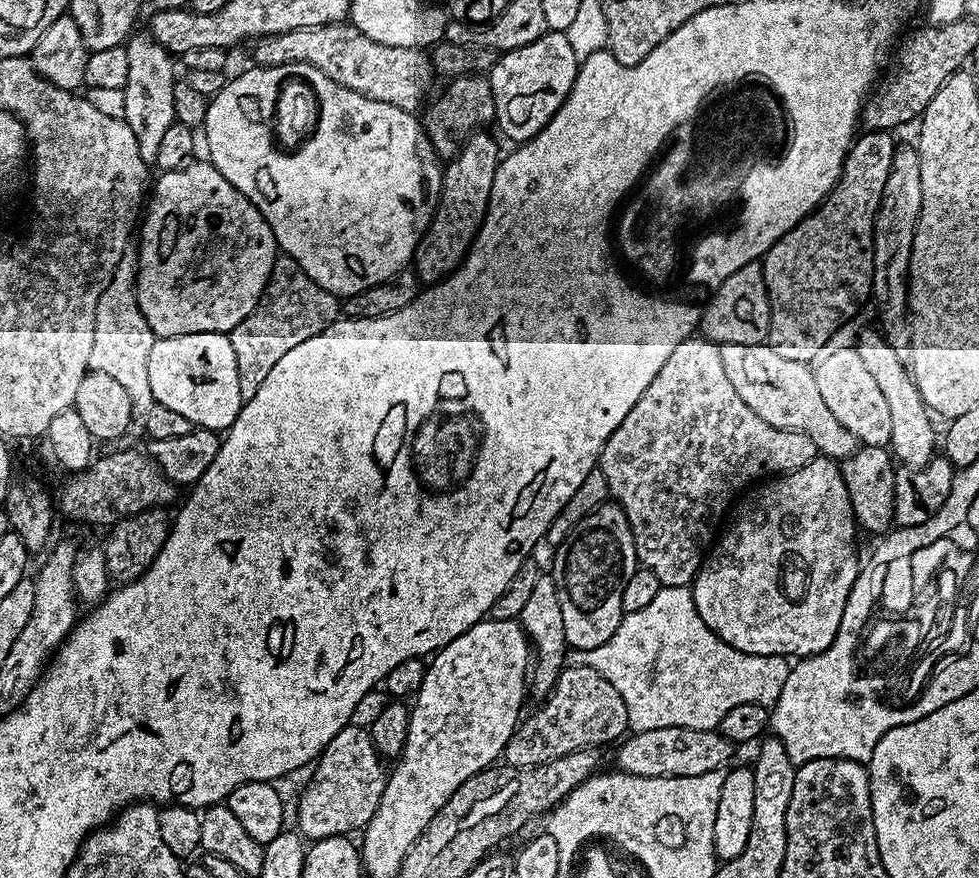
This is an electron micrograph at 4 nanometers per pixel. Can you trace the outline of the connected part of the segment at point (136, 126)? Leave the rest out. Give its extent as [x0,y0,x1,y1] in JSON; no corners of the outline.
[124,35,178,162]

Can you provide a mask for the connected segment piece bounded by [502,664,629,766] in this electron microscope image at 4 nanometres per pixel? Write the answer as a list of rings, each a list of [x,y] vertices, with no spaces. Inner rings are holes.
[[[585,664],[565,666],[541,704],[544,705],[529,720],[527,717],[517,727],[504,748],[503,763],[531,766],[554,762],[554,758],[583,748],[599,749],[600,744],[619,741],[629,731],[628,711],[626,702],[622,702],[622,694],[618,694],[598,670]]]

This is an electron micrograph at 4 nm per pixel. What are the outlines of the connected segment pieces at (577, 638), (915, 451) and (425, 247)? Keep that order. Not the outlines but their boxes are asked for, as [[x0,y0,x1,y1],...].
[[550,502,638,652],[856,329,938,468],[414,130,502,286]]

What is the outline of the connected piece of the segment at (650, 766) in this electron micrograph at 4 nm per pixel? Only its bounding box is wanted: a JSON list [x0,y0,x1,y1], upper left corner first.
[616,726,729,778]

